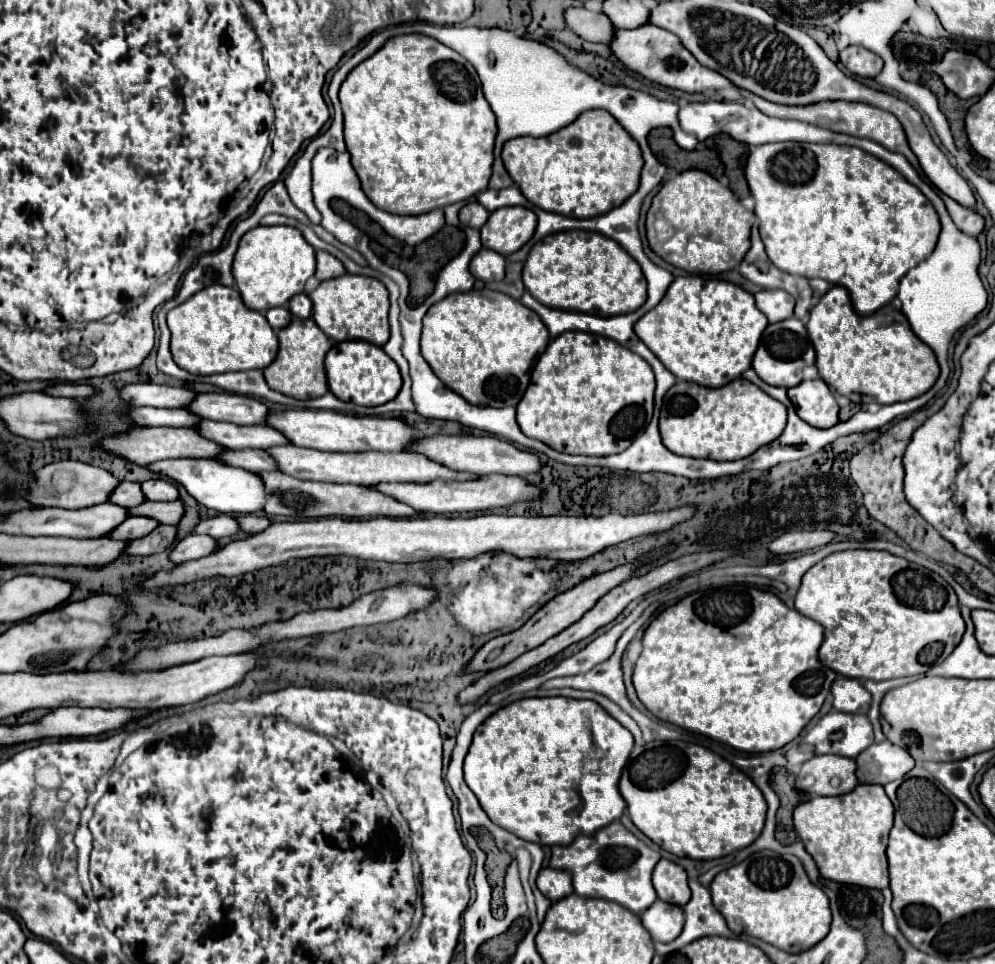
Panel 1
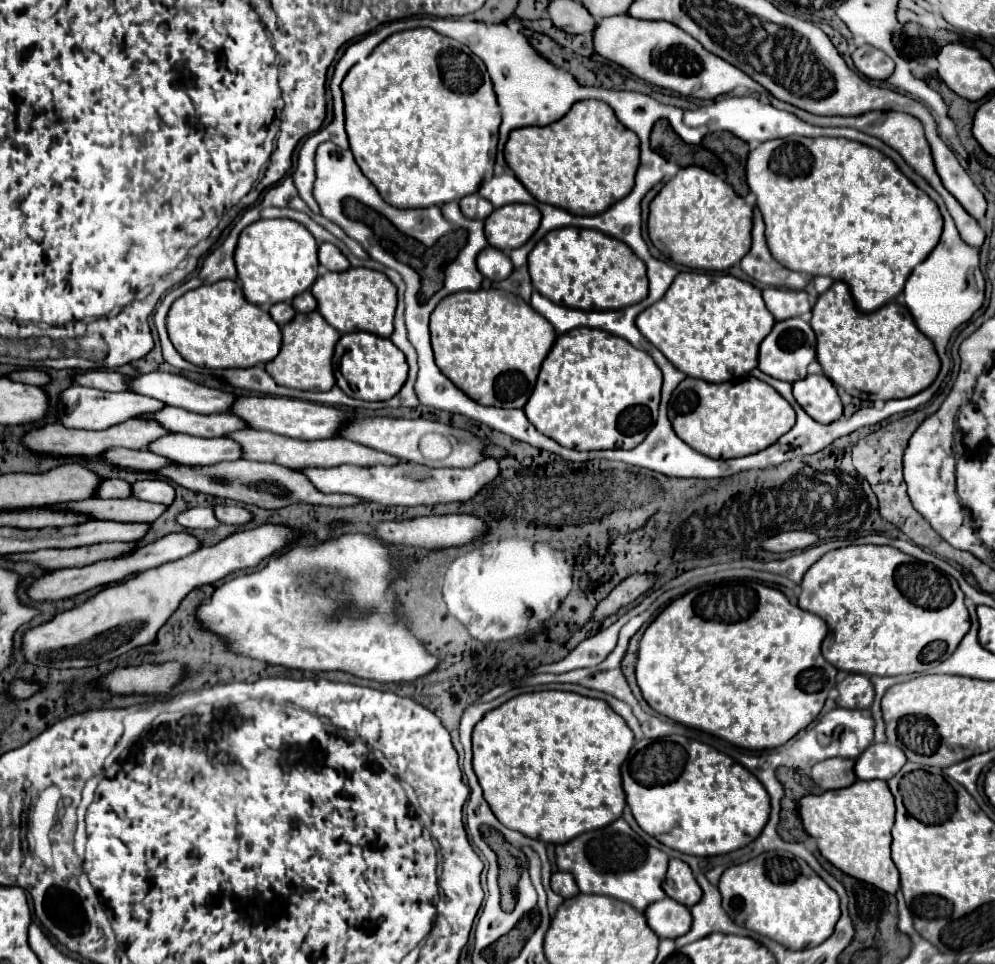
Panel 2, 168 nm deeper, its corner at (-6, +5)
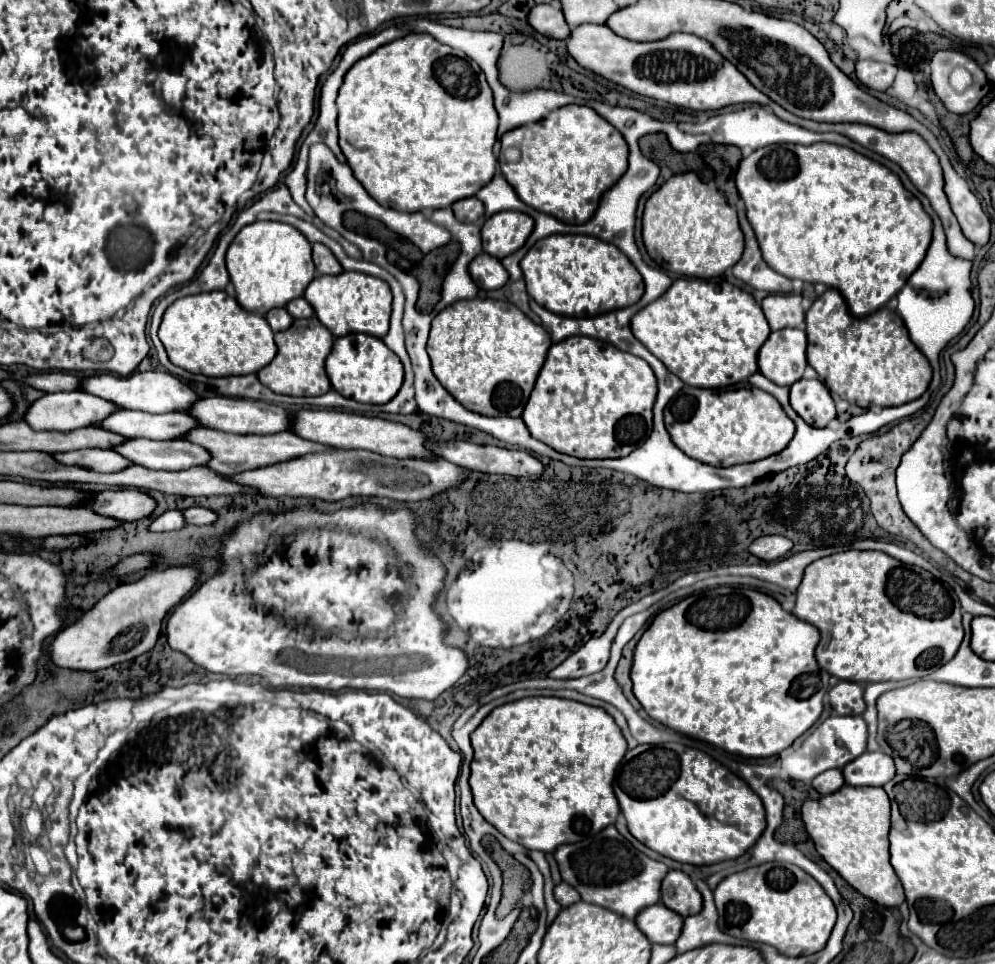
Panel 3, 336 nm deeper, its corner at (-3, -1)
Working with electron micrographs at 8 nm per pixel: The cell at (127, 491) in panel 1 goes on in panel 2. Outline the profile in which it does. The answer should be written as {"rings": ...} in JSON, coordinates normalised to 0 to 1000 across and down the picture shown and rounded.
{"rings":[[[103,498],[94,512],[96,517],[129,517],[131,502],[125,498]]]}

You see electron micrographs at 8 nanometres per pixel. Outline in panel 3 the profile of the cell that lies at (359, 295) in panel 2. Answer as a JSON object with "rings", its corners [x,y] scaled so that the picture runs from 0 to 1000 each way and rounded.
{"rings":[[[343,282],[339,286],[319,286],[309,297],[307,311],[317,322],[317,328],[323,332],[331,344],[341,351],[349,346],[371,346],[377,351],[387,351],[391,344],[391,326],[393,326],[393,301],[383,288],[363,284],[363,282]]]}

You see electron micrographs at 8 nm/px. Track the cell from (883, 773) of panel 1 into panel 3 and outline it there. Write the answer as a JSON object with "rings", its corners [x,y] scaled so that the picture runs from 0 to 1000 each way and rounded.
{"rings":[[[869,780],[847,797],[853,815],[887,815],[899,805],[899,793],[887,780]]]}

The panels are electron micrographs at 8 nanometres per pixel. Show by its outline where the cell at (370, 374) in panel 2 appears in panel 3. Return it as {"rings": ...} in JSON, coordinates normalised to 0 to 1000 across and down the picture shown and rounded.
{"rings":[[[349,346],[345,351],[337,351],[327,380],[333,400],[343,411],[357,413],[367,419],[389,419],[405,398],[405,382],[401,371],[387,359],[385,353],[369,346]]]}

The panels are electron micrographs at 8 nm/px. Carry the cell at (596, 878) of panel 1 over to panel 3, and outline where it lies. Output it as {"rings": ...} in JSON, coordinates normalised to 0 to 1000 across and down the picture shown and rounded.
{"rings":[[[612,857],[600,867],[588,869],[584,873],[568,876],[560,880],[556,888],[562,898],[564,911],[582,925],[586,936],[612,942],[634,954],[640,952],[640,946],[644,946],[644,942],[662,936],[664,913],[672,902],[666,894],[654,892],[652,888],[636,880],[634,873],[628,873],[618,857]]]}

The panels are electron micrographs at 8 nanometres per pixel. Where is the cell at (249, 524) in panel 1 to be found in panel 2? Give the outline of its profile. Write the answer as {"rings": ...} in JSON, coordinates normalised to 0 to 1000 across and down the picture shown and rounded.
{"rings":[[[215,525],[215,533],[219,537],[219,541],[223,544],[247,544],[253,539],[253,533],[247,527],[241,525]]]}

